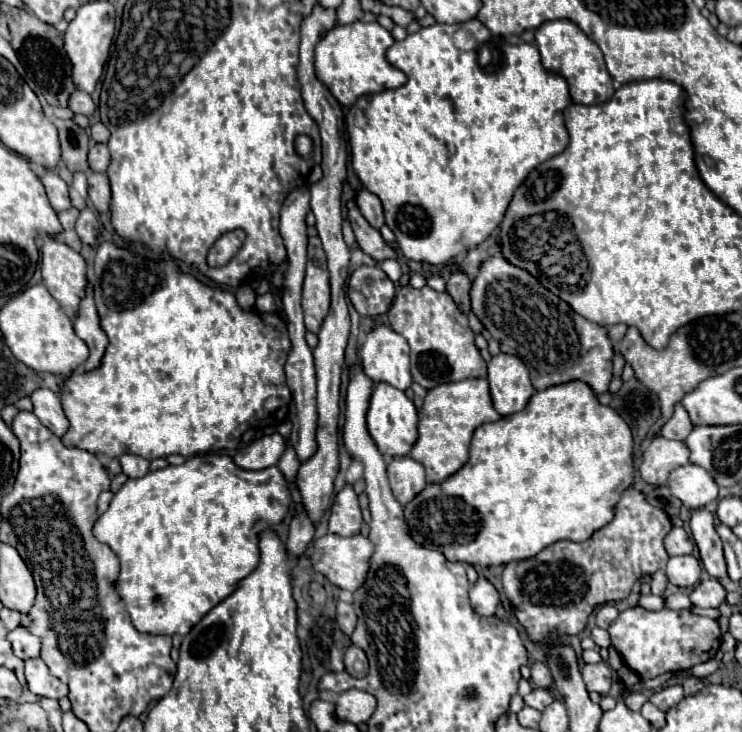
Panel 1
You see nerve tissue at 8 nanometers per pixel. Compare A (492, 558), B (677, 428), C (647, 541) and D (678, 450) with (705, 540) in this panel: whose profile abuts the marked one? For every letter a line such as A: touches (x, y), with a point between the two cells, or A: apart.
A: apart
B: apart
C: apart
D: apart

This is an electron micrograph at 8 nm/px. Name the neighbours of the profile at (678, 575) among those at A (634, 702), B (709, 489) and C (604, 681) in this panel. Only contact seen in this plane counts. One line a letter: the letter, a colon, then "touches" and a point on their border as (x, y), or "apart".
A: apart
B: apart
C: apart

